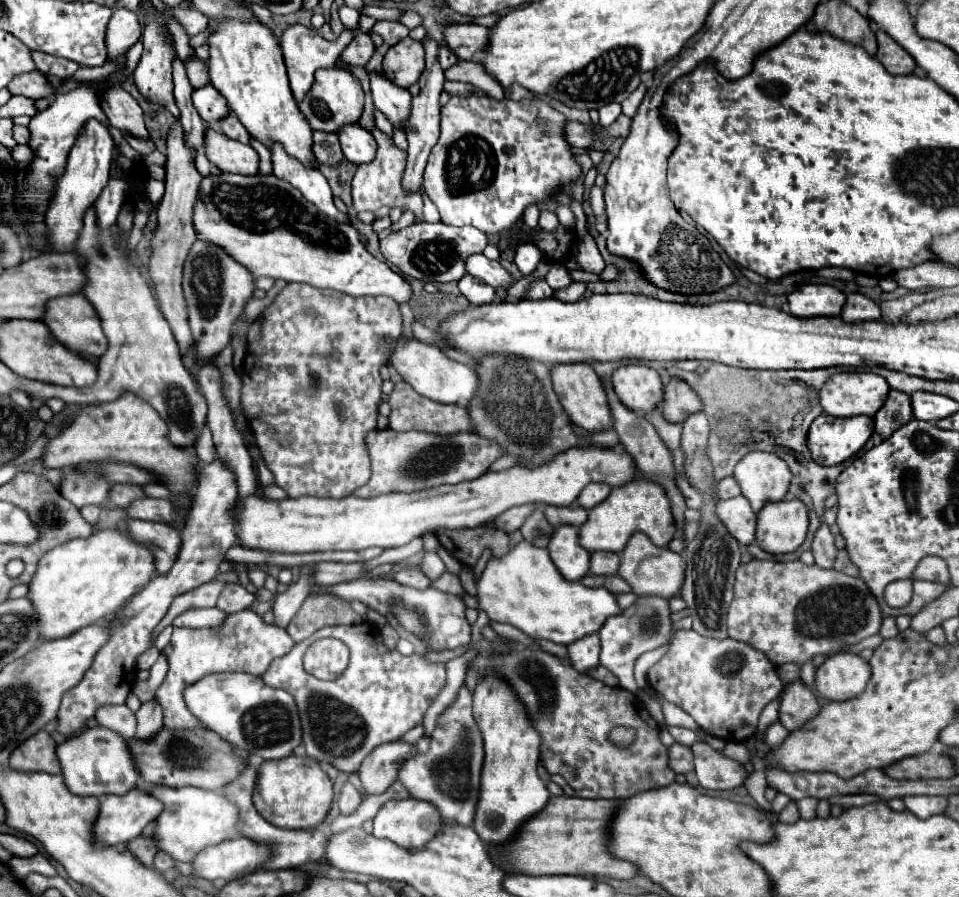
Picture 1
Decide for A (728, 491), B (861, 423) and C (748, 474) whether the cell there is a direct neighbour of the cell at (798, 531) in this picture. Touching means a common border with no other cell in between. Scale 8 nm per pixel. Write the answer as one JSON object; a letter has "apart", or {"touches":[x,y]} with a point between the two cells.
{"A":"apart","B":"apart","C":{"touches":[770,502]}}

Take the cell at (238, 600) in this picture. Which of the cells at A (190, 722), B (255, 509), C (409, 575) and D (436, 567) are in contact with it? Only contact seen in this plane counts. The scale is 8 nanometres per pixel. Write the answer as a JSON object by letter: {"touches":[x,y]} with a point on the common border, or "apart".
{"A":{"touches":[239,610]},"B":"apart","C":"apart","D":"apart"}

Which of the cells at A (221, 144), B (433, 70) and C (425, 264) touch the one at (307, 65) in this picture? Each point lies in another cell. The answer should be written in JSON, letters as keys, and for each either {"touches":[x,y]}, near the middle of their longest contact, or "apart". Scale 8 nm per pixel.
{"A":"apart","B":"apart","C":"apart"}

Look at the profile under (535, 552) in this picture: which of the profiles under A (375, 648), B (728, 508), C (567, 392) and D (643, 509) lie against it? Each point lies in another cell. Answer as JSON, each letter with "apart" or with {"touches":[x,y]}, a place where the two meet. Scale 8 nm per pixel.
{"A":"apart","B":"apart","C":"apart","D":"apart"}

